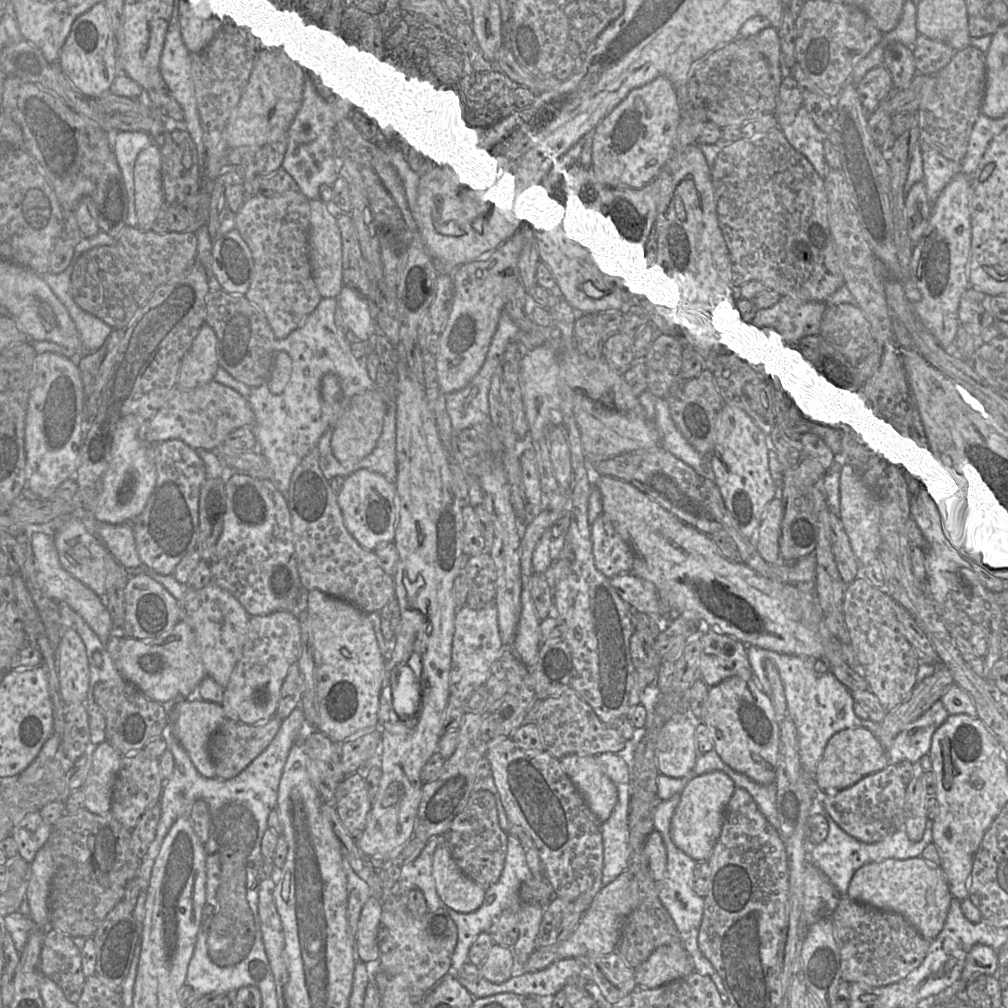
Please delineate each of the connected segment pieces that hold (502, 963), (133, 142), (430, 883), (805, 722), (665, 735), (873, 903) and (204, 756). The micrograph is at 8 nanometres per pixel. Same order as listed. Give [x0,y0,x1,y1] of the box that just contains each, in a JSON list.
[[479,944,513,984],[107,130,153,227],[397,838,444,912],[743,643,880,775],[656,711,699,778],[847,856,953,941],[168,696,225,778]]

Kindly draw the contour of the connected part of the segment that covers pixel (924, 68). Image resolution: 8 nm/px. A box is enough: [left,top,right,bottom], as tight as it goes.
[912,34,956,75]

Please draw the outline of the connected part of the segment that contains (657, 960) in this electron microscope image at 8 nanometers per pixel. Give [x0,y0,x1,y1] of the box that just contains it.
[634,942,695,988]

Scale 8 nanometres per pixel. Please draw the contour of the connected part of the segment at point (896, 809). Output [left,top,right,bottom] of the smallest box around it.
[821,763,907,843]

